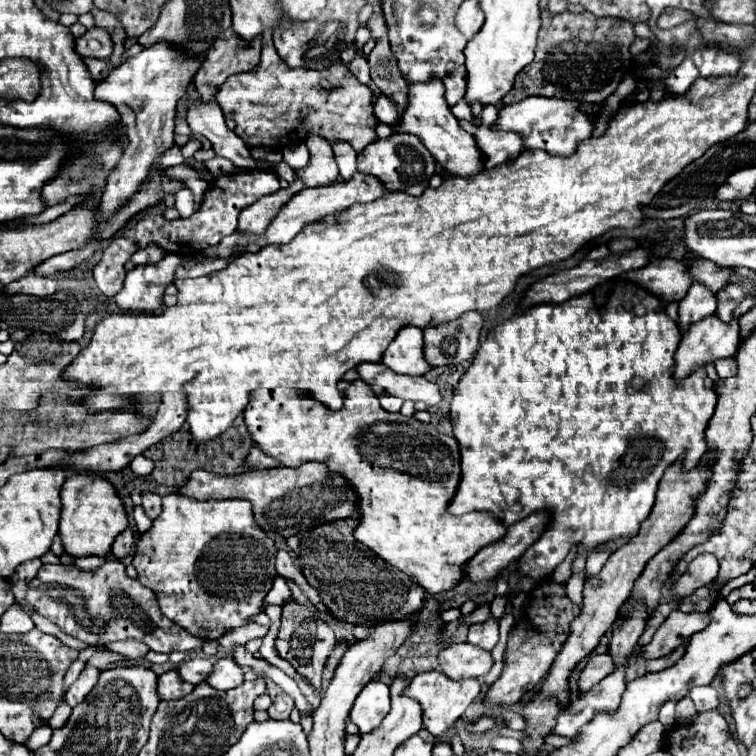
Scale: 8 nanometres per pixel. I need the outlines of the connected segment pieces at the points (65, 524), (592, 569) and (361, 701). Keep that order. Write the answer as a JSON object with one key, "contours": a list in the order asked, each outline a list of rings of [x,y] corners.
{"contours":[[[[72,475],[64,481],[60,499],[62,499],[62,511],[60,511],[58,535],[62,539],[64,551],[74,559],[90,555],[108,557],[116,535],[120,535],[128,527],[124,505],[118,499],[114,487],[102,477]]],[[[592,551],[592,553],[588,553],[586,567],[584,567],[586,579],[590,579],[592,575],[596,575],[596,573],[602,569],[602,565],[606,563],[606,559],[608,559],[608,553],[602,553],[602,551]]],[[[370,681],[354,701],[350,721],[358,727],[358,735],[376,729],[390,711],[390,689],[382,681]]]]}

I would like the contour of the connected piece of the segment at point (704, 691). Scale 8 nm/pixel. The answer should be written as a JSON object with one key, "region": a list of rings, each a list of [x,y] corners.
{"region":[[[692,687],[688,695],[696,703],[698,711],[710,711],[718,707],[718,691],[712,687]]]}

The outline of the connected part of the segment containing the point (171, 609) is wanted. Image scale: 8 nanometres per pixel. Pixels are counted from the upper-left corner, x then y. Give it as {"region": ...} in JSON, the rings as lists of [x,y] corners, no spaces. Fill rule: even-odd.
{"region":[[[174,491],[162,497],[160,517],[156,517],[152,527],[140,535],[132,565],[138,571],[138,581],[156,593],[160,609],[168,619],[172,619],[176,625],[184,627],[192,635],[204,641],[212,641],[222,637],[226,629],[238,629],[246,625],[250,617],[264,611],[264,597],[268,595],[272,581],[278,575],[274,567],[274,557],[276,547],[254,521],[252,505],[248,501],[196,501]],[[236,589],[242,589],[242,595],[246,597],[238,599]]]}

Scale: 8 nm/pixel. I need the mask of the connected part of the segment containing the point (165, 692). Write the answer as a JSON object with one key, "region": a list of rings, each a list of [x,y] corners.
{"region":[[[172,669],[172,671],[166,671],[158,677],[158,697],[162,701],[172,701],[172,699],[182,699],[184,695],[188,695],[190,691],[194,689],[192,683],[184,683],[178,673]]]}

